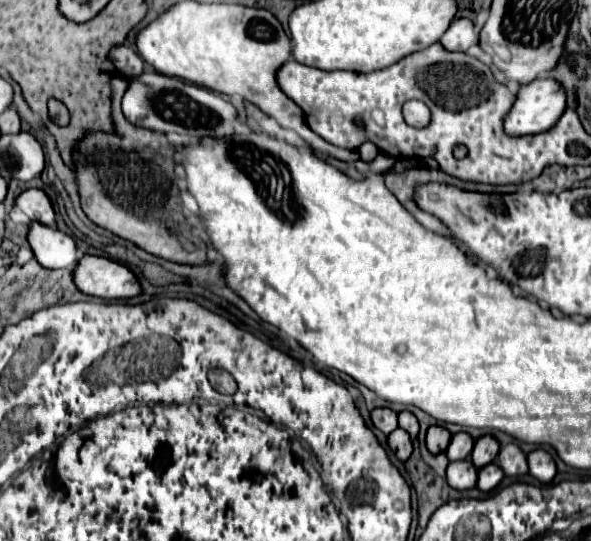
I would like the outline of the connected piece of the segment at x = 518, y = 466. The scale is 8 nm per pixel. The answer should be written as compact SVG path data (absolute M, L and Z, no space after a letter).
M513 443L501 447L501 451L499 451L499 455L497 455L495 461L505 471L507 477L519 477L519 475L527 473L527 457Z

